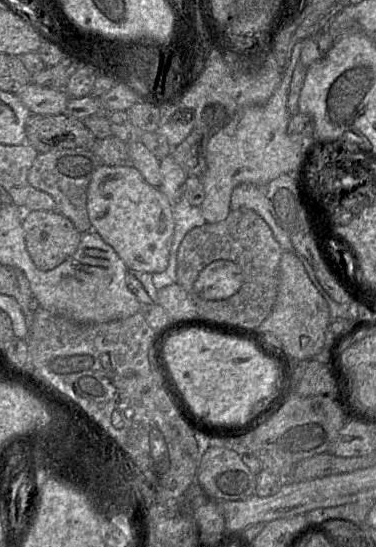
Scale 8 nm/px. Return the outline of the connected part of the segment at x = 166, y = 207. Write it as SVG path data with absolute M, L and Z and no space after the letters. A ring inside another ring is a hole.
M99 164L88 187L87 211L92 230L116 251L129 270L150 274L166 270L175 228L172 204L133 165Z

